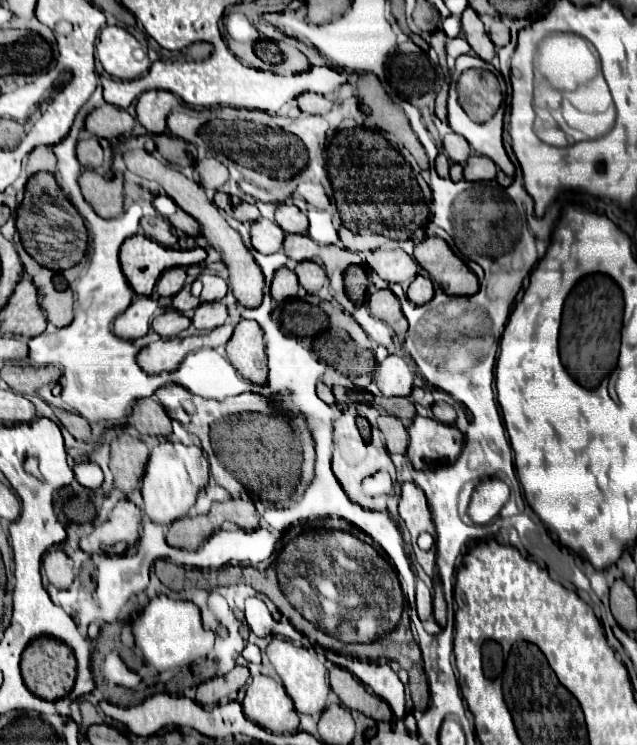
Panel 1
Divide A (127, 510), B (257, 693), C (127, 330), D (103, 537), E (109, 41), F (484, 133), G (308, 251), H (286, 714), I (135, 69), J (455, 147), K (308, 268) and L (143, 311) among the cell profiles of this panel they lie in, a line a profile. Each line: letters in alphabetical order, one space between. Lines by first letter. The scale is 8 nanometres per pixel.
A D
B H
C L
E I
F
G
J
K

